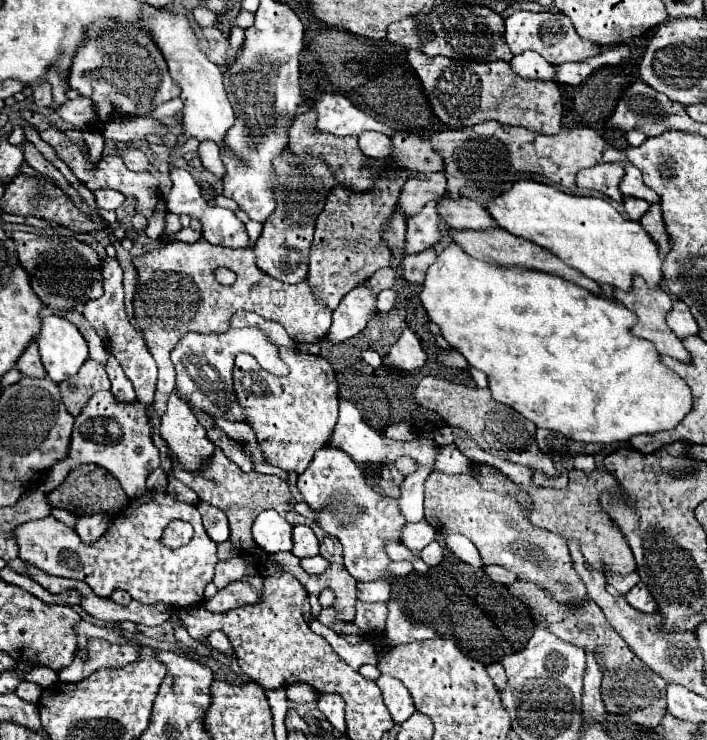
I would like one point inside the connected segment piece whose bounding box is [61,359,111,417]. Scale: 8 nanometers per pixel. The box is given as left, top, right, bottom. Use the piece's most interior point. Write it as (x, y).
(91, 378)

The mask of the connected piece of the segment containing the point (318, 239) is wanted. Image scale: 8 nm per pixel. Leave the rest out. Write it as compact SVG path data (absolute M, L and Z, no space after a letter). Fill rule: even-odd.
M393 169L385 173L367 193L353 193L337 185L317 217L315 237L309 249L309 281L317 289L317 297L335 309L345 293L369 279L375 271L391 265L391 249L381 237L383 227L395 213L399 191L405 183L405 171Z

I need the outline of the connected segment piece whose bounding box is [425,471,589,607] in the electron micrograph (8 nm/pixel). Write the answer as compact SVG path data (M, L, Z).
M433 471L427 477L427 481L425 481L425 519L441 533L461 533L461 535L469 537L475 543L475 547L479 549L479 555L481 555L481 561L485 567L497 563L497 565L505 567L507 571L513 571L513 565L515 565L519 579L539 585L547 595L551 595L561 605L577 607L577 605L583 605L585 599L589 597L585 583L573 569L573 561L571 561L565 537L551 533L547 529L535 527L529 521L529 515L525 513L525 509L519 505L519 501L513 495L503 495L497 491L483 489L483 485L475 479L475 475L471 471L461 473L461 475L447 475L447 473Z

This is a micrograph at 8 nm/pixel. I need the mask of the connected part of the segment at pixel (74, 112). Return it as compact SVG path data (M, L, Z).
M77 97L73 101L65 101L57 109L53 109L63 121L71 123L77 129L85 129L89 121L93 121L93 103L87 97Z

